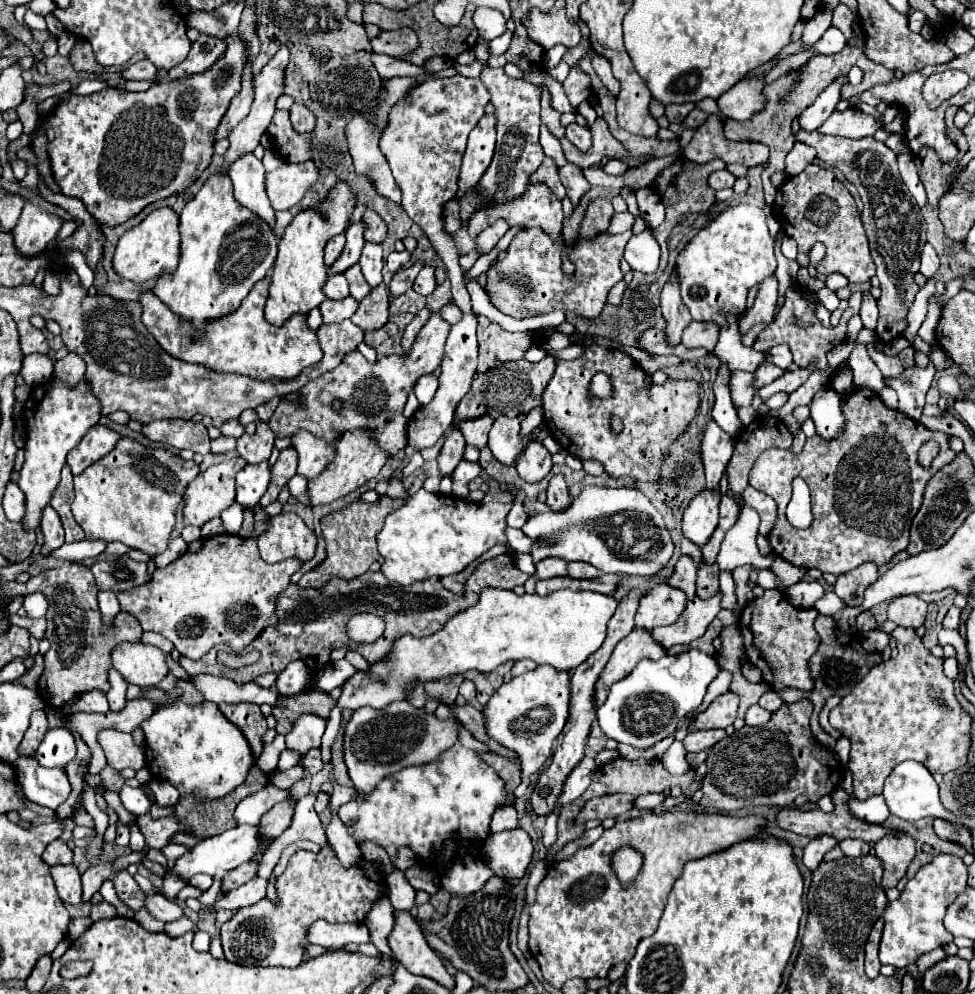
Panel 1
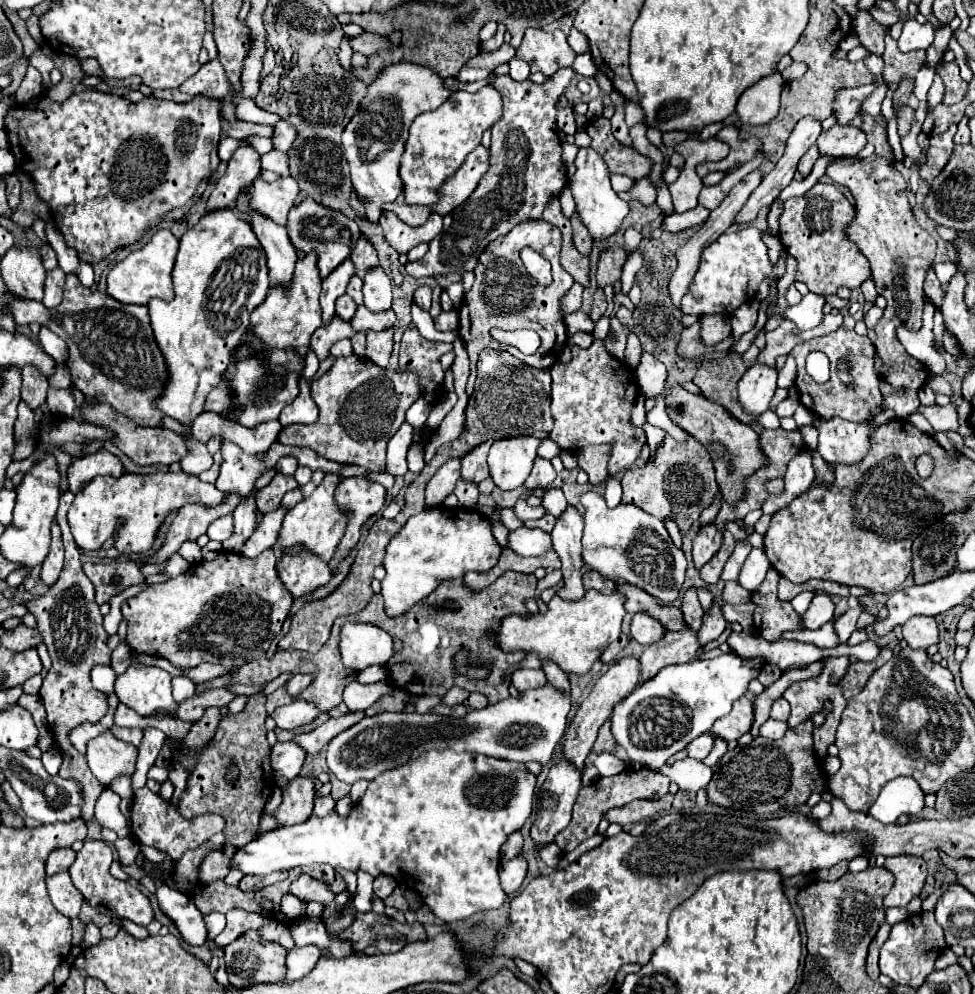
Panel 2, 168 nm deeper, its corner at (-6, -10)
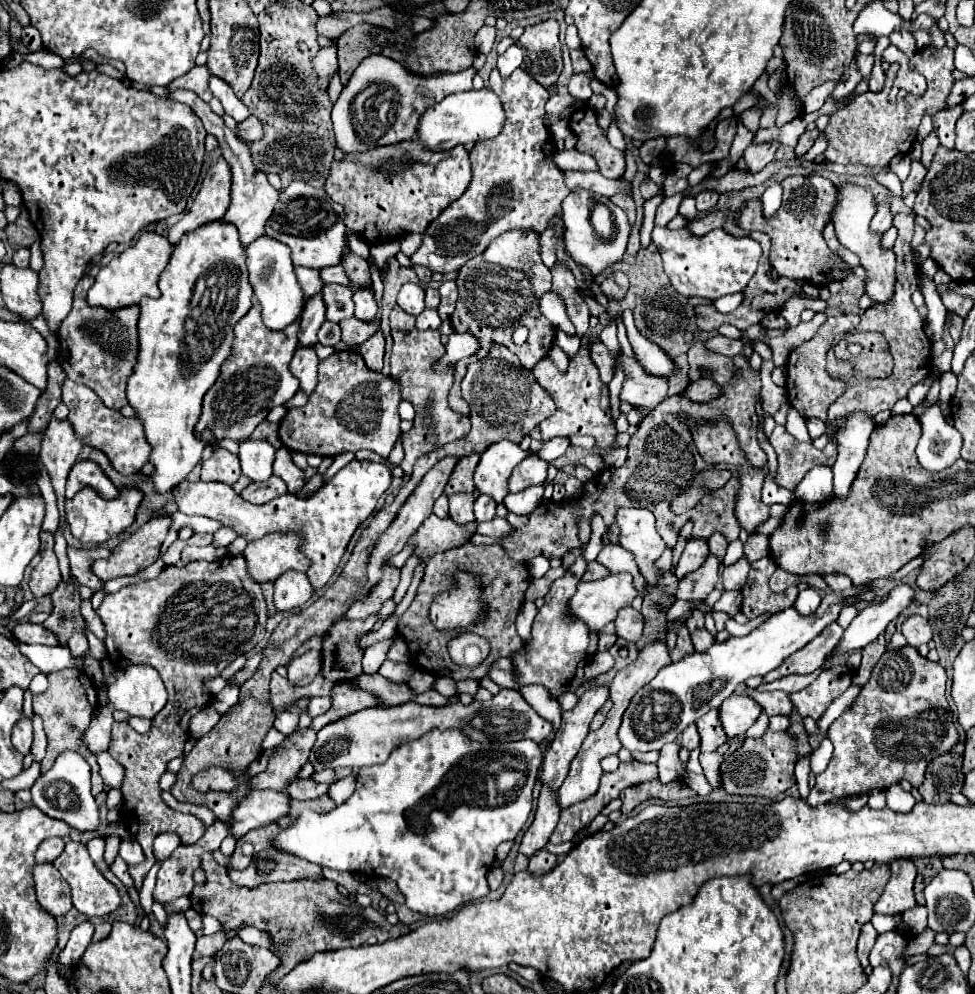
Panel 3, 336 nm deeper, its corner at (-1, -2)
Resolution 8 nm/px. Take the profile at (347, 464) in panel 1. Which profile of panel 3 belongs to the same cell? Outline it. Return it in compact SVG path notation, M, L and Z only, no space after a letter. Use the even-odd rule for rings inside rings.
M267 534L267 538L247 544L243 556L249 578L257 584L275 582L287 570L307 572L307 558L299 554L295 534Z

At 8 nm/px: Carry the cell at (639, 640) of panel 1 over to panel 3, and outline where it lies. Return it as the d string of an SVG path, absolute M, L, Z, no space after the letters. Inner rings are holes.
M599 686L597 688L589 688L579 698L579 702L577 702L577 706L573 710L561 714L561 728L559 728L555 740L551 742L551 746L547 748L545 758L543 758L543 768L541 768L541 776L539 776L543 786L549 786L551 790L557 790L563 784L563 780L567 778L567 772L569 772L569 764L577 756L577 752L579 752L587 732L589 732L589 724L591 724L595 712L605 704L607 698L609 698L609 688L599 688Z

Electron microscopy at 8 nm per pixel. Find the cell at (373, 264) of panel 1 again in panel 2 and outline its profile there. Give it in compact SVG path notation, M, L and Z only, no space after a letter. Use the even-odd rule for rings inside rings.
M380 266L364 274L364 306L372 312L388 310L392 304L392 280Z

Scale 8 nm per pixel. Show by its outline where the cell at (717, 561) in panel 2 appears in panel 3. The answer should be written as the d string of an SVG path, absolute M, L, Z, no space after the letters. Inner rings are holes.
M709 556L699 570L679 580L675 596L677 600L703 600L715 588L717 580L719 580L719 562L715 556Z

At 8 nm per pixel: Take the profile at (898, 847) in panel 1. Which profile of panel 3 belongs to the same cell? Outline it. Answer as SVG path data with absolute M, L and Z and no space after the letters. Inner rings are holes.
M891 862L891 880L885 886L883 896L875 904L877 914L903 914L905 910L917 906L913 894L917 868L913 862Z

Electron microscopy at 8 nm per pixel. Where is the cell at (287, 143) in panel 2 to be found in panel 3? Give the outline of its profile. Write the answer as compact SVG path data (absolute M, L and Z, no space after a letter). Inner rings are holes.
M249 116L247 120L239 122L239 132L237 132L237 138L241 140L259 140L263 136L263 128L261 128L261 122L255 118L255 116Z

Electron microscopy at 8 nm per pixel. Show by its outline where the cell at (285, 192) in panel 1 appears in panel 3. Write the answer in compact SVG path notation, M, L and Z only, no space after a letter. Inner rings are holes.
M175 90L175 92L171 92L171 98L191 106L191 110L201 118L205 130L219 140L219 148L223 150L223 158L231 168L231 204L223 216L223 222L233 224L239 230L239 240L243 242L243 246L249 246L255 238L259 238L259 234L263 234L263 226L265 226L267 218L271 216L275 202L279 200L279 190L275 190L267 182L267 176L263 172L257 172L253 168L249 150L243 146L243 142L237 140L235 132L223 124L223 118L211 112L209 104L205 104L201 98L197 98L197 94L191 94L189 90Z

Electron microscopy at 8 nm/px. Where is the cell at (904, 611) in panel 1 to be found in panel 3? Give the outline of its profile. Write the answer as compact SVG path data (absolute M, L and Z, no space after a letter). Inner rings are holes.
M911 616L911 618L907 618L903 622L903 626L901 626L901 632L907 638L909 646L913 646L913 648L919 648L921 644L929 644L931 638L933 638L931 624L923 616Z

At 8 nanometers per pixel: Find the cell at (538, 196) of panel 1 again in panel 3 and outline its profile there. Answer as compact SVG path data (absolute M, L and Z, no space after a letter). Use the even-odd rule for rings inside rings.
M511 230L511 234L501 234L487 246L483 254L477 254L459 270L455 282L459 288L459 300L455 312L451 314L453 330L473 332L481 342L481 350L475 356L457 362L455 382L447 400L451 410L469 416L470 406L462 397L461 382L471 362L481 360L483 354L489 354L489 348L493 344L499 344L509 348L525 370L533 370L533 366L545 358L551 348L555 328L545 316L537 316L537 304L541 296L551 290L551 272L539 258L539 234L531 234L531 230ZM519 326L525 326L529 330L527 342L521 346L513 344L511 340L513 330Z

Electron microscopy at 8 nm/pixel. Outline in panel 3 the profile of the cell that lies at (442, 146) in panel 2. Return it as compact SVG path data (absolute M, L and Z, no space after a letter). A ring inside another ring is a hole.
M489 88L469 90L469 92L451 94L439 104L431 106L419 120L419 138L423 146L427 146L429 150L449 150L451 146L457 144L495 138L501 132L503 122L505 122L505 110L499 102L499 96L493 90Z

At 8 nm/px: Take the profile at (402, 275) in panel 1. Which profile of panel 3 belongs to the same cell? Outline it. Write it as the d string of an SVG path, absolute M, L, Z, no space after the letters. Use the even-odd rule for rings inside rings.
M347 318L341 324L341 342L345 344L363 344L377 332L373 322L355 322L355 318Z

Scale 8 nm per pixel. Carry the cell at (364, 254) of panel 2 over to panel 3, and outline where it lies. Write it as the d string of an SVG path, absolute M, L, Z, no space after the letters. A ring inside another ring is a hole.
M353 252L347 254L347 258L341 262L343 270L351 282L351 288L369 288L371 286L371 272L369 272L369 264L367 260L355 256Z

